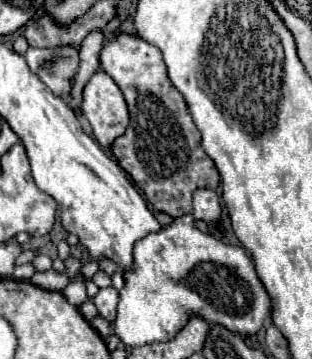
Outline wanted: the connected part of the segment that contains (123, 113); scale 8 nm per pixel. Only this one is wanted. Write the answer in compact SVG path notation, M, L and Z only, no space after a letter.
M97 71L85 85L81 111L89 119L101 147L113 145L113 141L129 127L125 97L105 71Z

